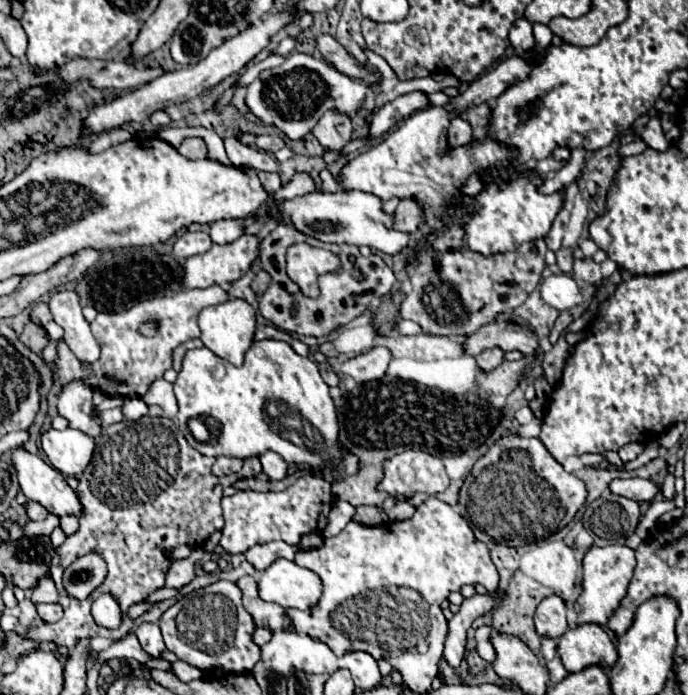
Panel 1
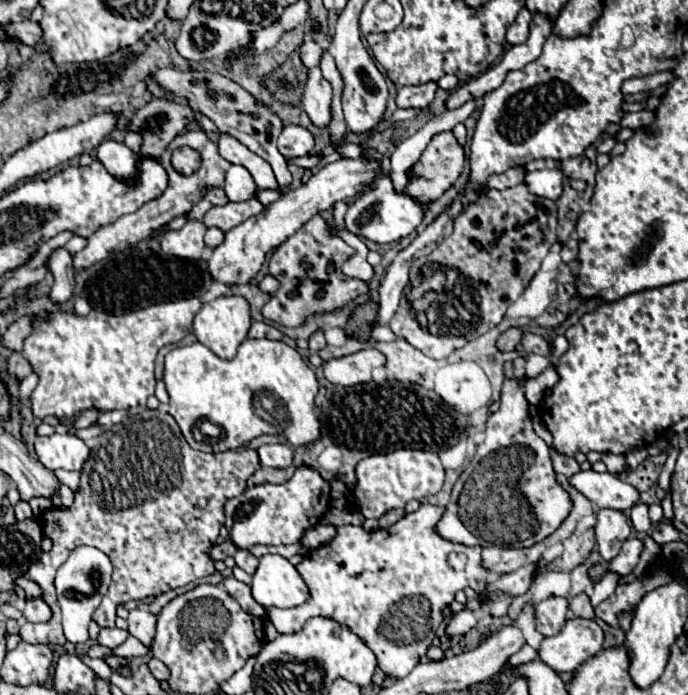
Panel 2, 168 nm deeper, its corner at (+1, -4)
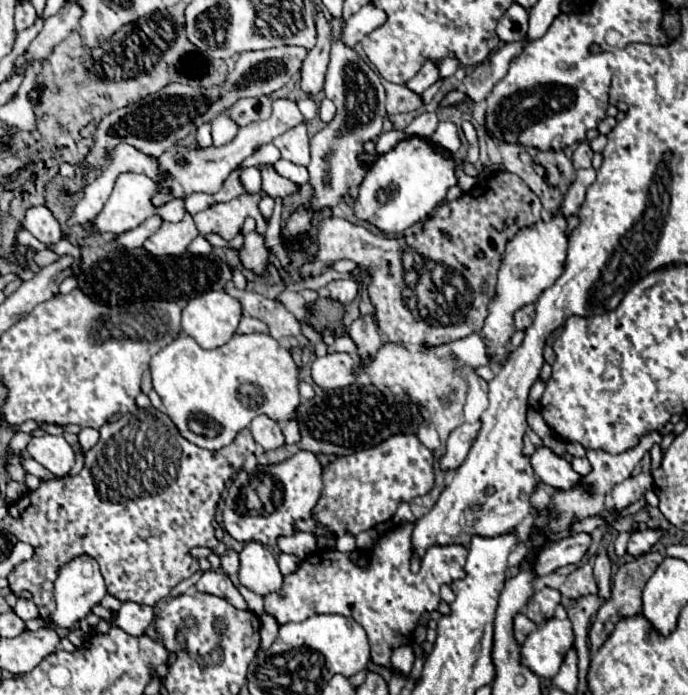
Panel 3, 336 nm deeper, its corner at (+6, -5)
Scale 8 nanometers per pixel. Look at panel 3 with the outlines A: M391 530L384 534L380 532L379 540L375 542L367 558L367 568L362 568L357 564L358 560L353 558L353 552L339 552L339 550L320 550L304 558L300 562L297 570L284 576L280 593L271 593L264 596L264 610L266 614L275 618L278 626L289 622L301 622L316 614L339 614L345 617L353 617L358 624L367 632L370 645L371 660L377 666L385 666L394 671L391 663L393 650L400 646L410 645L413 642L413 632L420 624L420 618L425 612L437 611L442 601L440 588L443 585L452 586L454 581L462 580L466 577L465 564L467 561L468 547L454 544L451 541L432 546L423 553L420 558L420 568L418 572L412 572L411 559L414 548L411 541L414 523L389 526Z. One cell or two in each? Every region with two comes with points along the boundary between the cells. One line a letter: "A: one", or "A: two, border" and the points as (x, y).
A: one

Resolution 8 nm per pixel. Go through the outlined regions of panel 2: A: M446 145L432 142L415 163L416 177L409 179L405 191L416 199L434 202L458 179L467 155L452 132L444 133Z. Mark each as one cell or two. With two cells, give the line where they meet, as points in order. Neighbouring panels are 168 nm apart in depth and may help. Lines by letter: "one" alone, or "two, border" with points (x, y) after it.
A: one

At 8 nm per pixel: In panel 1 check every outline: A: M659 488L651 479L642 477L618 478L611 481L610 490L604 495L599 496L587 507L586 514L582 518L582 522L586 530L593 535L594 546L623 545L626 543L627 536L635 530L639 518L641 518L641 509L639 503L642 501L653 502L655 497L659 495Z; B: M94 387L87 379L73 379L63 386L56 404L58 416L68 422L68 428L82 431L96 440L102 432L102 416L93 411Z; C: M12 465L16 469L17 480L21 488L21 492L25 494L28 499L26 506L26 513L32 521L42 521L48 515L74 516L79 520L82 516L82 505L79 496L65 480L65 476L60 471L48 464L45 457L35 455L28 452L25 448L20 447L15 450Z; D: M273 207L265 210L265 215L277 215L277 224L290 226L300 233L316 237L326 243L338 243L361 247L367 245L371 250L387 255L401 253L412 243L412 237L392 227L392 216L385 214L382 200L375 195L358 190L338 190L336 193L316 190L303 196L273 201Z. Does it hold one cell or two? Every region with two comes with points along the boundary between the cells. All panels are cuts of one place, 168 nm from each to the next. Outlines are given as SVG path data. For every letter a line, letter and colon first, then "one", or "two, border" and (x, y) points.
A: two, border (609, 491), (633, 498), (637, 502)
B: one
C: two, border (28, 501), (34, 500), (38, 502), (50, 513)
D: one

